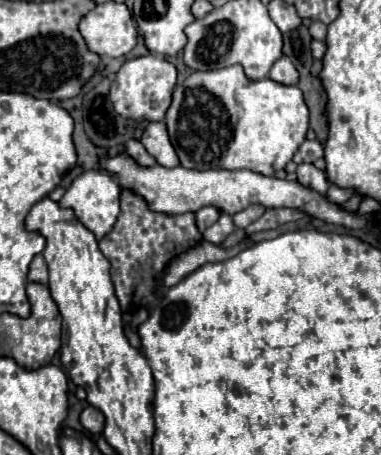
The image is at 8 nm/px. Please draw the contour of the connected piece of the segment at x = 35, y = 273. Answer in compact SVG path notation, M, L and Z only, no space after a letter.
M37 254L29 266L29 282L47 284L47 264L41 254Z

